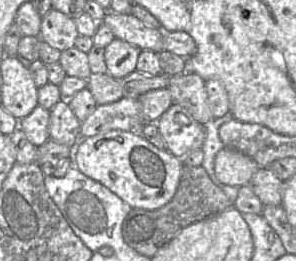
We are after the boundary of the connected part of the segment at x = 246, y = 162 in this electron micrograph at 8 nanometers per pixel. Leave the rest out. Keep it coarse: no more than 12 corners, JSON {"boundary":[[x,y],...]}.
{"boundary":[[223,147],[215,174],[226,185],[249,184],[259,168],[253,158]]}

